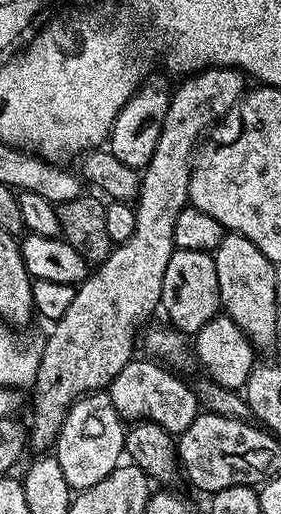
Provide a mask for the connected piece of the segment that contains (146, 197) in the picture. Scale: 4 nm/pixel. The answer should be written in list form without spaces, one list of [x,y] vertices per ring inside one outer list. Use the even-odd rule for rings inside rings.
[[[210,66],[208,70],[198,70],[186,77],[185,82],[176,91],[175,89],[169,95],[169,107],[167,108],[167,116],[163,116],[163,132],[159,132],[159,144],[155,144],[155,156],[151,156],[151,160],[143,168],[143,173],[140,175],[140,190],[135,201],[135,209],[133,215],[135,216],[135,232],[131,232],[131,236],[127,241],[114,245],[112,252],[107,256],[107,260],[103,260],[99,265],[90,273],[89,277],[75,289],[75,300],[71,300],[71,305],[67,307],[67,312],[63,312],[63,316],[57,322],[52,323],[49,334],[49,339],[44,339],[41,348],[41,363],[39,364],[39,372],[35,384],[31,388],[31,406],[33,402],[33,426],[28,427],[27,438],[37,452],[45,452],[45,450],[56,443],[59,432],[63,428],[63,420],[67,420],[67,412],[78,400],[85,394],[96,394],[104,391],[115,380],[115,376],[119,376],[119,372],[123,372],[123,368],[128,362],[134,361],[135,354],[133,354],[133,337],[150,321],[149,317],[153,313],[158,313],[161,304],[161,293],[163,292],[163,272],[167,272],[167,260],[171,260],[174,252],[173,237],[175,236],[175,220],[179,217],[179,212],[185,209],[189,201],[189,178],[193,174],[195,165],[195,157],[193,158],[193,149],[197,146],[197,141],[201,138],[201,133],[208,128],[213,122],[213,114],[220,112],[224,106],[238,105],[239,99],[246,93],[247,78],[242,71],[232,69],[227,66]]]

